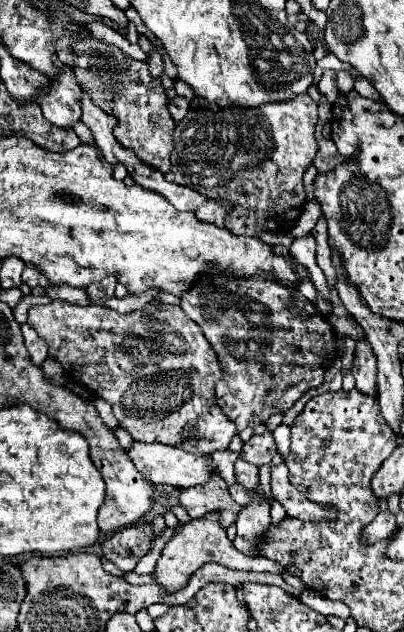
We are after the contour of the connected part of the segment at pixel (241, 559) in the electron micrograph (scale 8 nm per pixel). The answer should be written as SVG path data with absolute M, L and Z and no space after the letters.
M209 513L205 517L191 519L189 523L179 525L175 529L173 537L167 541L167 545L161 551L161 557L157 561L155 583L163 585L167 591L177 591L189 581L191 573L197 571L205 563L219 563L219 565L225 565L227 569L239 569L239 571L271 571L277 575L281 575L285 571L281 565L277 565L271 559L265 559L265 557L251 559L249 555L237 551L233 547L233 543L227 539L227 531L225 531L225 527L221 527L217 513Z

